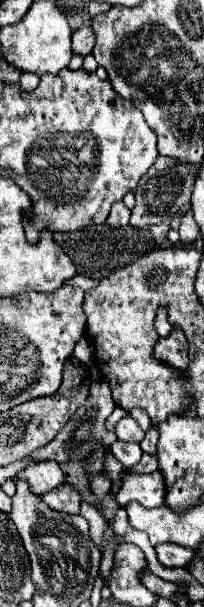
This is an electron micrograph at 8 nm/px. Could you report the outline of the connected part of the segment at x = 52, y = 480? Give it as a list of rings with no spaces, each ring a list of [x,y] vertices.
[[[46,460],[46,462],[28,464],[24,470],[16,474],[16,478],[26,480],[34,494],[44,494],[64,482],[64,472],[60,470],[58,464],[52,464],[52,460]]]

